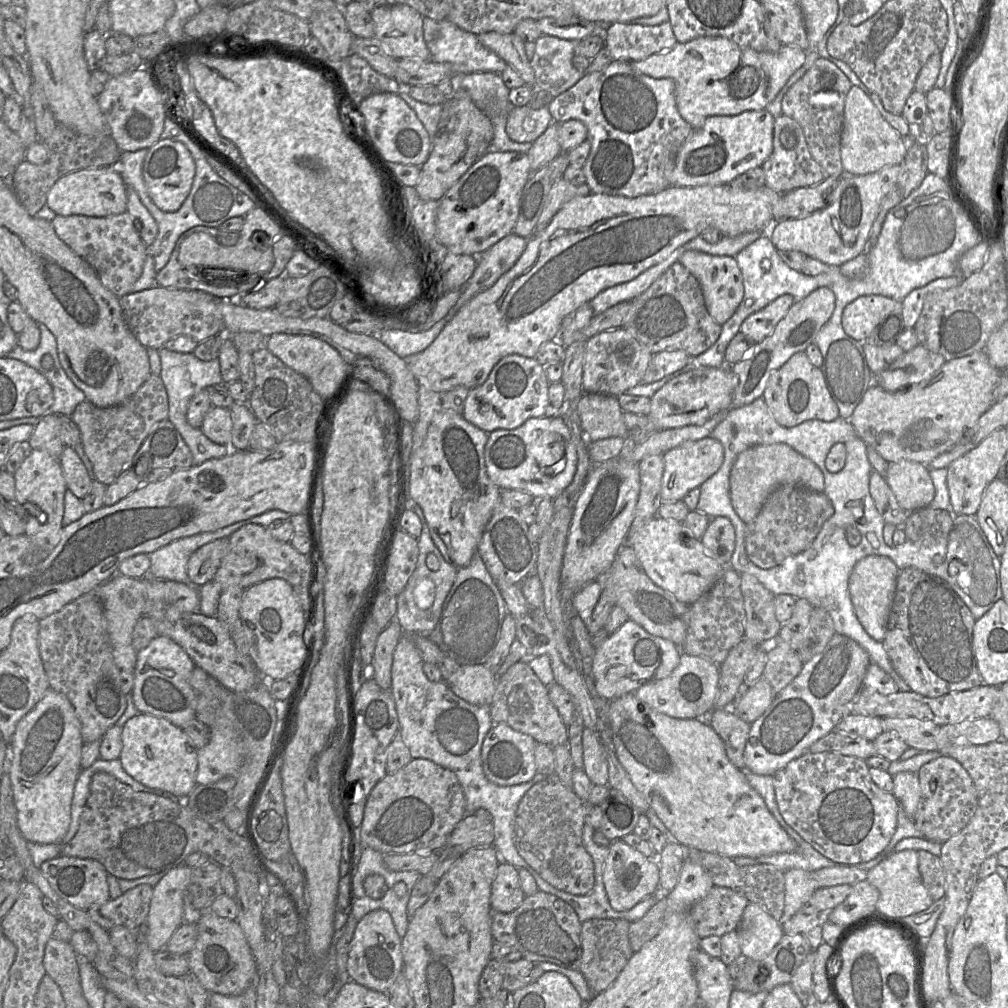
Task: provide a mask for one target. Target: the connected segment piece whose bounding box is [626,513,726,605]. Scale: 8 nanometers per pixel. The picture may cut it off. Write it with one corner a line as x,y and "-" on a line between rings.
657,513
636,531
629,530
626,543
634,549
643,570
657,586
672,594
681,603
690,605
712,588
726,566
722,566
706,551
700,539
691,537
684,540
684,531
681,522
664,519

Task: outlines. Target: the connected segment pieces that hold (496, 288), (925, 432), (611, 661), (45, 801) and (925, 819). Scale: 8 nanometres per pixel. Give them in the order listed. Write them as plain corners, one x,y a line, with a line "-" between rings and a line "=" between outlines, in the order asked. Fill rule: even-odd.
703,185
703,186
668,186
654,194
642,195
635,198
613,196
602,193
590,193
587,196
577,196
566,202
554,215
545,229
535,232
527,239
524,252
515,265
503,274
497,282
485,291
480,292
468,301
454,317
445,325
436,339
422,352
404,358
408,368
414,375
418,385
424,385
435,392
444,392
457,386
465,386
473,389
482,385
488,378
491,370
503,357
509,354
518,354
528,358
534,358
539,347
547,341
557,340
561,331
563,319
571,312
585,303
589,303
598,293
606,288
628,282
650,267
665,260
675,249
690,241
694,237
709,228
720,231
723,236
734,237
750,231
762,231
767,233
773,224
772,207
780,194
766,185
755,189
745,189
737,185
=
983,350
964,357
948,360
927,379
896,392
889,392
875,382
865,392
849,421
856,430
858,437
864,441
866,446
873,447
888,463
909,460
928,465
937,456
953,448
959,442
963,434
968,429
972,428
978,422
979,418
994,404
993,391
999,380
1001,371
1002,370
998,370
990,363
987,354
=
628,619
595,649
593,675
597,693
613,700
634,693
641,686
667,677
679,664
681,649
673,642
655,636
=
49,688
17,723
10,742
9,776
17,826
27,842
60,842
70,825
74,786
81,772
84,742
81,725
68,698
=
943,755
924,764
918,771
918,780
921,797
913,822
925,839
942,844
968,824
977,808
973,780
958,761

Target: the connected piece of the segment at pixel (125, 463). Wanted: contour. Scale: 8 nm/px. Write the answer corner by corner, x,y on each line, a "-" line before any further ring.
154,374
122,404
107,408
99,408
89,401
78,404
71,420
80,431
81,444
96,479
108,486
129,468
153,426
168,419
168,408
166,388
160,376

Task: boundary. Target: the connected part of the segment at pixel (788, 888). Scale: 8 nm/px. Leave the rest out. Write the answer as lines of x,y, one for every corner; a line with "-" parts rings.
798,868
784,872
785,904
780,923
790,919
800,908
808,904
811,895
818,889
811,872

